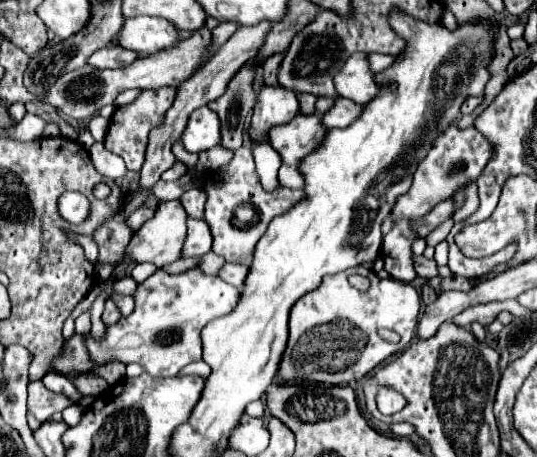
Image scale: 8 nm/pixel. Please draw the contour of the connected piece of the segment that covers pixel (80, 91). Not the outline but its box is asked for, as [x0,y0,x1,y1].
[45,27,211,121]

